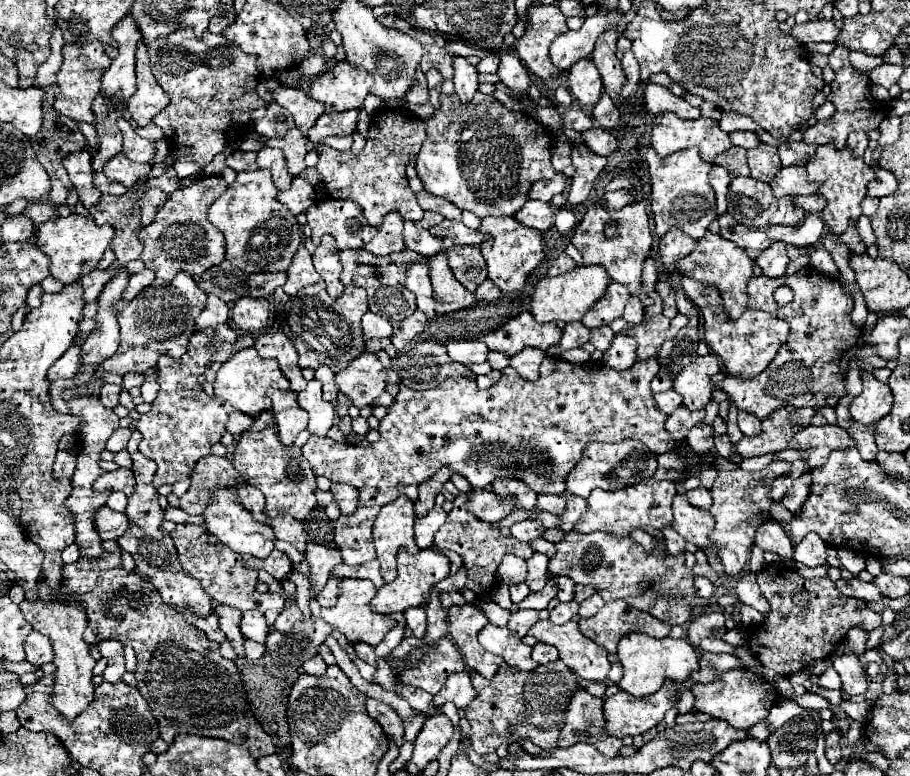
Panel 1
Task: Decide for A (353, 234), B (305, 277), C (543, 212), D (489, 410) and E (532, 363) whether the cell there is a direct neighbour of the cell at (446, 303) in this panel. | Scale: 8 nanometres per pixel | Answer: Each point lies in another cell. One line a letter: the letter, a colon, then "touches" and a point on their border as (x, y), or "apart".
A: apart
B: apart
C: apart
D: apart
E: apart

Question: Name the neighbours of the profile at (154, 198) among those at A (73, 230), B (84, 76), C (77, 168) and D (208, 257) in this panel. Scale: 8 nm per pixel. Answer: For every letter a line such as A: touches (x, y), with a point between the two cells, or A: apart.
A: apart
B: apart
C: apart
D: touches (156, 213)

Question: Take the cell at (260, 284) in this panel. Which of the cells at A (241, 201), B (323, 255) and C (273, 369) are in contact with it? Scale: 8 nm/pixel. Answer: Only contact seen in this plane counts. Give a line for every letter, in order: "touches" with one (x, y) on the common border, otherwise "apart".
A: touches (267, 272)
B: apart
C: apart

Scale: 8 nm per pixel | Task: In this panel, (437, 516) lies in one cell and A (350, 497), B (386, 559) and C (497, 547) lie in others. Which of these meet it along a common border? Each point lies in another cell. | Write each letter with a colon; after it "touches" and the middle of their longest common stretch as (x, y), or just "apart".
A: apart
B: touches (413, 535)
C: touches (438, 528)

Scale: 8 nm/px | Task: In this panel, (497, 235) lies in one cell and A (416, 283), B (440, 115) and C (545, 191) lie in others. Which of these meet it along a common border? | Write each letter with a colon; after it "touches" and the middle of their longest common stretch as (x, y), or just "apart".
A: apart
B: touches (498, 215)
C: apart

